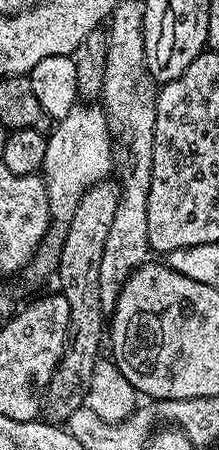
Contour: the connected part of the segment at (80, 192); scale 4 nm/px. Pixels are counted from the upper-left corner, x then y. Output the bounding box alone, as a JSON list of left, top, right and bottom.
[22,102,113,283]

